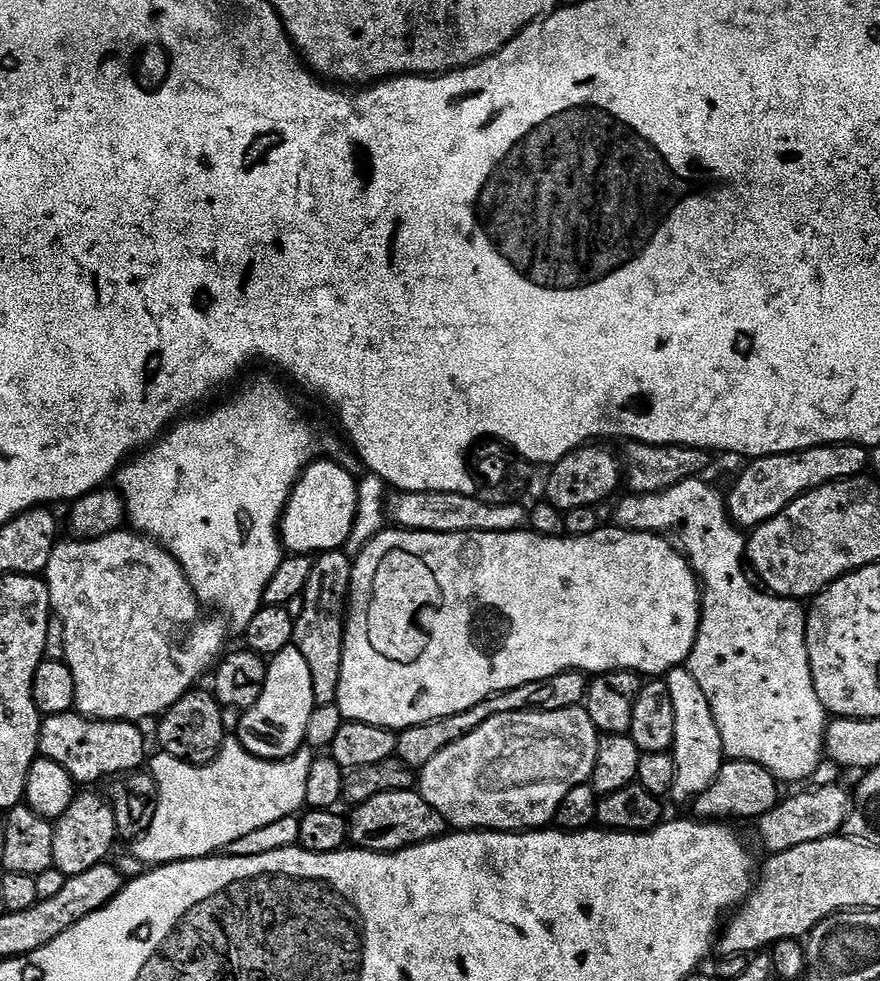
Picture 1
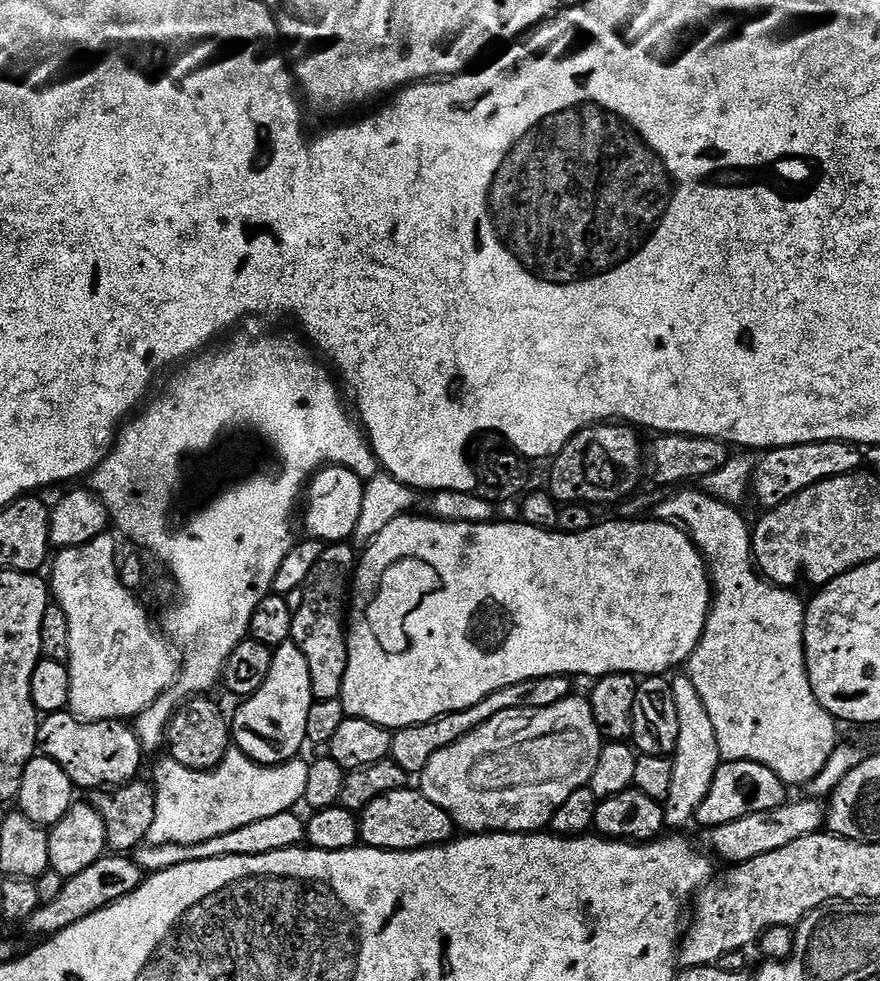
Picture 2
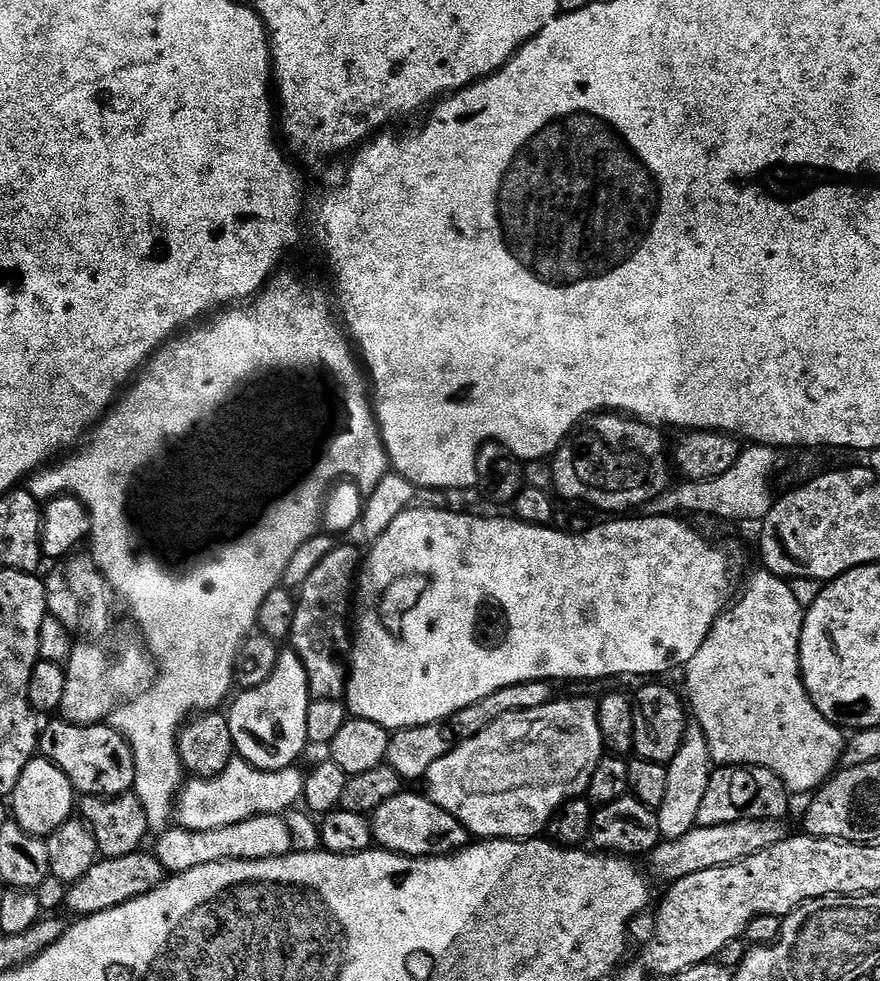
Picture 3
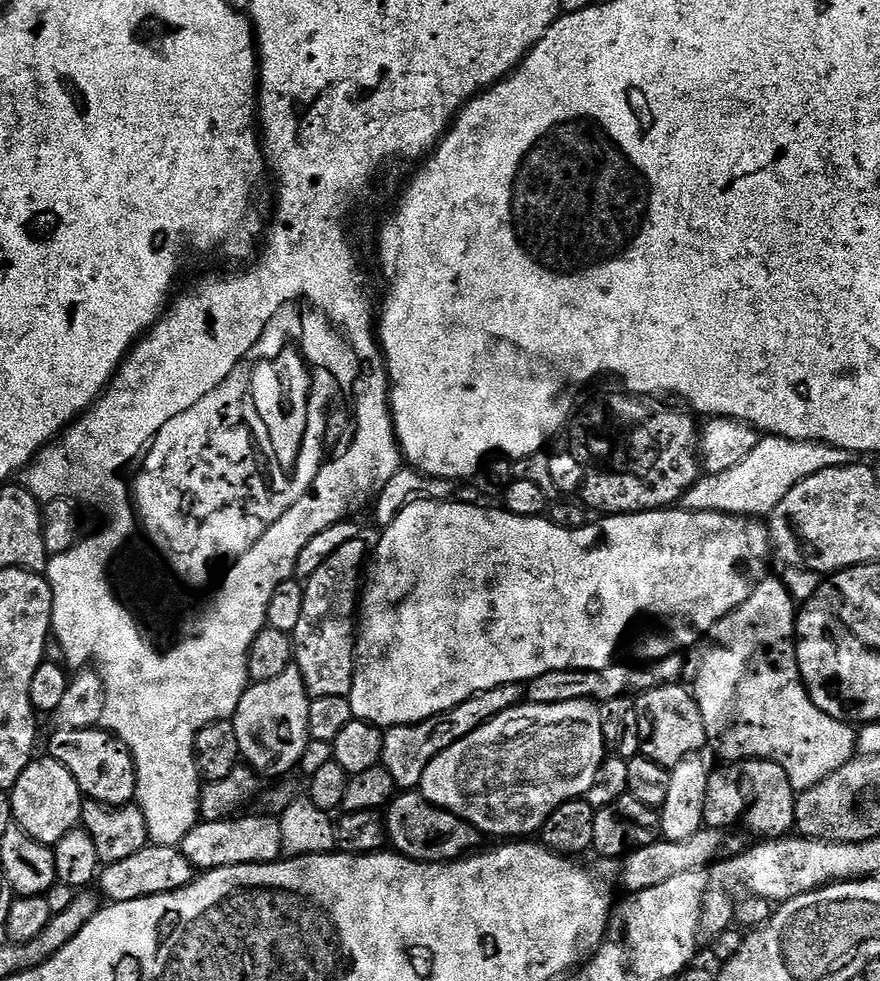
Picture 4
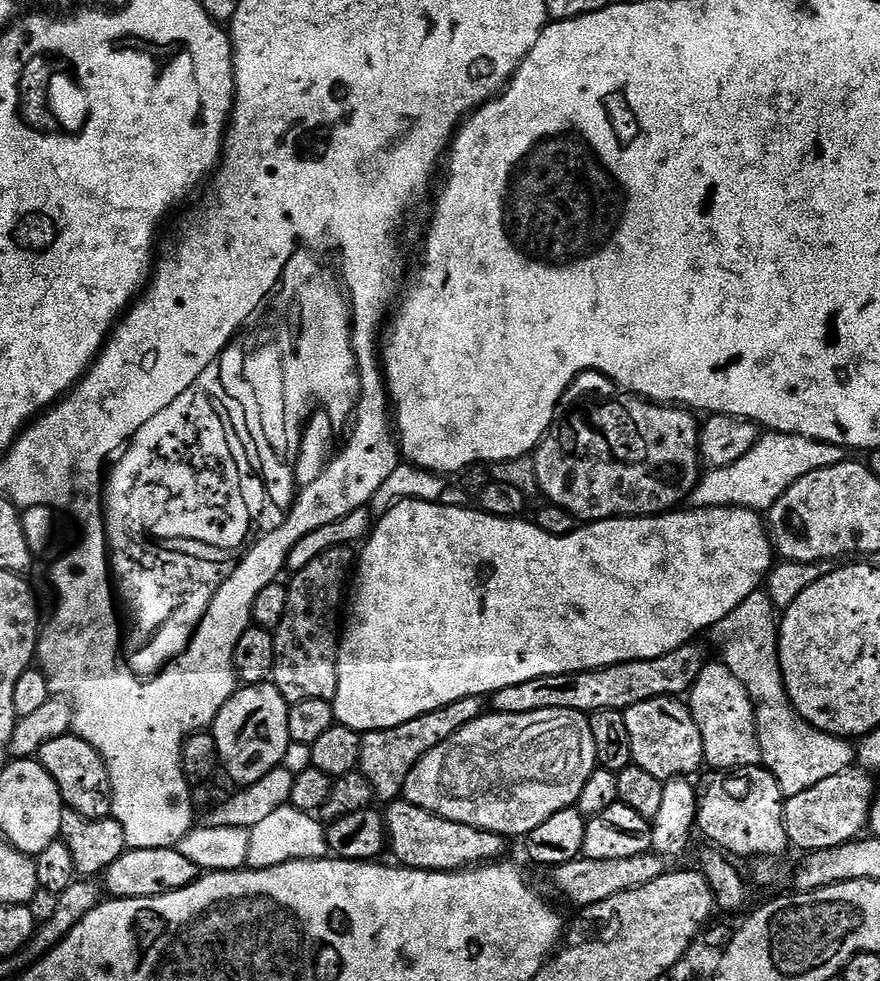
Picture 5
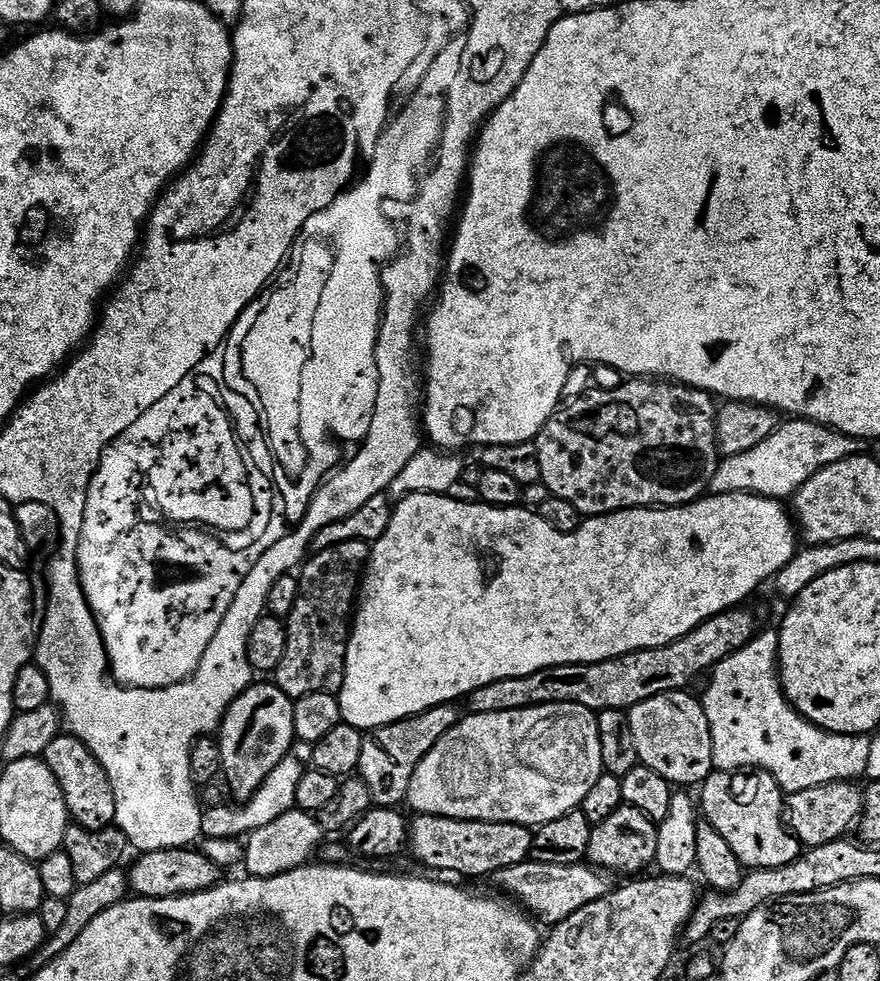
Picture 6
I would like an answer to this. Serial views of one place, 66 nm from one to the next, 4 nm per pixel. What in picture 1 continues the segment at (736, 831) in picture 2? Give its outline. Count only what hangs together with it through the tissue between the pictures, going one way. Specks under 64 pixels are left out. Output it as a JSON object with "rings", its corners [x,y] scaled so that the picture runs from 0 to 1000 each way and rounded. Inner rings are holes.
{"rings":[[[949,798],[933,803],[919,802],[918,807],[909,807],[906,811],[892,810],[886,819],[863,832],[857,843],[869,870],[902,866],[902,862],[911,862],[911,858],[930,858],[940,852],[951,851],[958,845],[966,823],[965,804],[955,802]]]}

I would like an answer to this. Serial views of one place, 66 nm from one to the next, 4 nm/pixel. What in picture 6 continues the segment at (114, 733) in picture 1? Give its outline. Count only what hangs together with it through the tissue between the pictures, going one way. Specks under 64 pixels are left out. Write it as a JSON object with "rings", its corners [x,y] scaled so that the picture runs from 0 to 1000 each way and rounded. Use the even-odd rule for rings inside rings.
{"rings":[[[81,748],[64,750],[61,756],[52,760],[48,774],[70,805],[78,833],[90,843],[102,848],[114,848],[117,844],[131,841],[132,819],[125,793],[111,777],[111,773],[107,773],[107,769],[90,752]]]}

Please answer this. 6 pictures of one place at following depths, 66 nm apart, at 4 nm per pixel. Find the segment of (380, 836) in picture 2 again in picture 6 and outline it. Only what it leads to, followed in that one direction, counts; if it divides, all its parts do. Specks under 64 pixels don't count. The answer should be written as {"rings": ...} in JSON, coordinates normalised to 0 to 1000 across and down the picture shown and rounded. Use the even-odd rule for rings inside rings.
{"rings":[[[469,831],[464,844],[464,864],[477,881],[495,889],[519,889],[523,893],[563,894],[564,890],[597,880],[605,872],[606,849],[588,840],[563,840],[547,836],[517,836],[506,832]]]}

